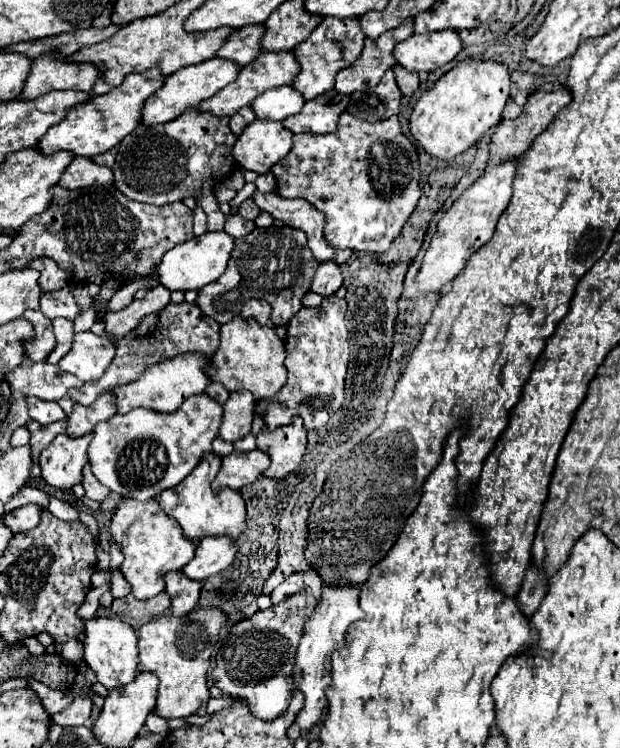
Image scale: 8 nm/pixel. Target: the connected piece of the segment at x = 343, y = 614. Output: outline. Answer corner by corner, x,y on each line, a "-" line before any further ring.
351,584
323,586
321,598
317,600
313,614
305,622
301,644
297,650
297,666
295,666
295,674
299,676
297,688
305,694
305,704
295,720
301,726
301,730
309,730
313,724
319,722
323,708
327,704
325,690
331,684
331,652
335,652
335,648
343,648
343,634
347,632
349,624
359,618
363,618
363,610
359,608
357,586
351,586

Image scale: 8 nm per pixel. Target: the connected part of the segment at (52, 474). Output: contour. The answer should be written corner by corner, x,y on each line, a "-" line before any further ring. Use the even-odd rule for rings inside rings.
59,434
41,452
41,478
53,488
73,488
81,482
81,470
87,464
87,444
91,434
81,438
69,438

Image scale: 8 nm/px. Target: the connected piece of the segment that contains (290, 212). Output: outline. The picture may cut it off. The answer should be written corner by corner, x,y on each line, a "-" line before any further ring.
255,190
251,198
259,206
261,212
269,212
273,218
283,220
287,226
301,228
307,234
309,248
319,262
335,262
341,266
353,254
351,250
339,250
339,248
331,248
329,244
325,244
323,214
315,212
315,208
311,208
311,204
307,204
305,200
299,200
299,198
289,200
277,194
263,194
259,190

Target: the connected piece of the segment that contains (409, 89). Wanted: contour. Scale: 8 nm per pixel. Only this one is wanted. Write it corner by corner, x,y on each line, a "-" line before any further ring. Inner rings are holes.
393,66
393,72
397,76
397,86
403,96
413,96
413,92
419,88
419,76
413,72
407,72
399,66

